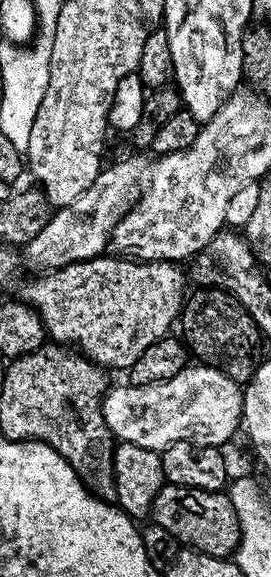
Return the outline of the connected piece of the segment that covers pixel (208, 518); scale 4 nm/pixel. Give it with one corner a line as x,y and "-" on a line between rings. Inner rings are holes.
168,482
158,492
158,496
152,505
151,521
157,522
170,536
180,541
181,547
197,550
199,554
214,556
215,558
231,559
236,549
240,546
240,521
238,512
234,508
231,497
219,490
199,490
198,488
186,488
173,482

